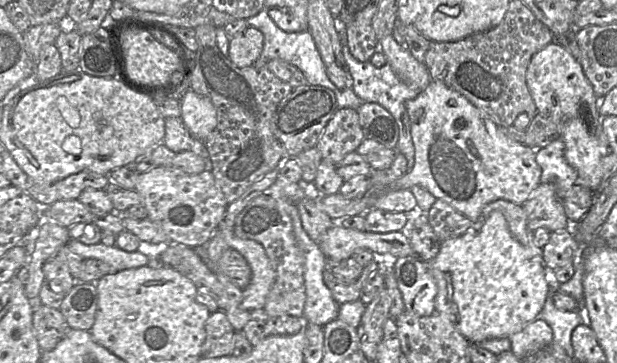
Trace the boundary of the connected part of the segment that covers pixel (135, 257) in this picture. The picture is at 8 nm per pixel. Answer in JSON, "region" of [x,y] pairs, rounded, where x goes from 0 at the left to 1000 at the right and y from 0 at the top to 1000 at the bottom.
{"region":[[[118,656],[110,667],[115,691],[138,713],[154,711],[183,733],[190,747],[238,733],[243,702],[230,691],[206,694],[190,678],[172,678],[165,667],[141,675]]]}

